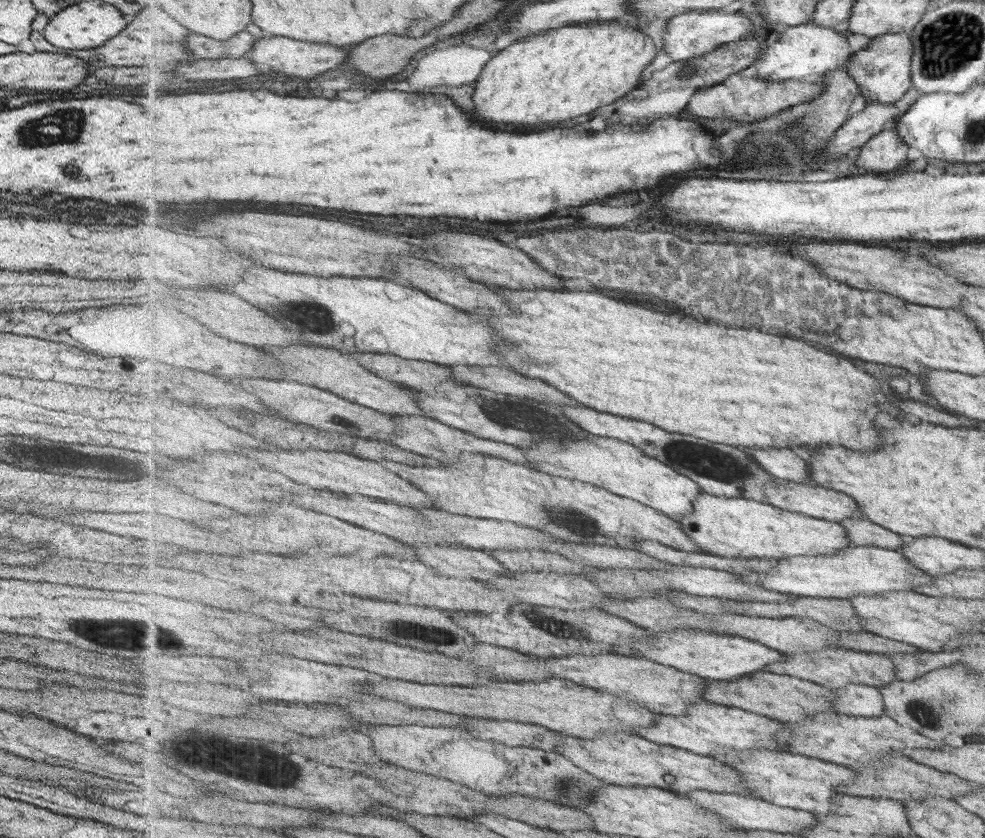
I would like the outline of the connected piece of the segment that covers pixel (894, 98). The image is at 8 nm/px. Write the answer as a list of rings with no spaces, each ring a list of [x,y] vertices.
[[[911,33],[887,34],[873,39],[865,50],[857,51],[850,58],[847,72],[868,92],[867,101],[875,100],[885,104],[899,102],[912,87],[914,65],[914,40]]]

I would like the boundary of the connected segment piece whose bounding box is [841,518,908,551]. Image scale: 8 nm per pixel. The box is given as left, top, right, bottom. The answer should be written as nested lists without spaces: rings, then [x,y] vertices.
[[[863,518],[847,519],[841,523],[841,526],[847,528],[853,547],[869,546],[899,551],[905,547],[905,542],[908,542],[908,537],[900,536]]]

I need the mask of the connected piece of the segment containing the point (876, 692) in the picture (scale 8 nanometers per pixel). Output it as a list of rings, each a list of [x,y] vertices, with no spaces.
[[[855,682],[833,692],[836,694],[833,710],[839,713],[865,718],[886,714],[884,696],[879,687]]]

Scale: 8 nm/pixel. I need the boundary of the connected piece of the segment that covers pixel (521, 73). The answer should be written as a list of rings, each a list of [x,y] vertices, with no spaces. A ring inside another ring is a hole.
[[[633,20],[593,21],[521,38],[498,51],[476,80],[473,100],[477,114],[495,124],[505,122],[517,126],[565,122],[583,114],[591,114],[595,108],[613,104],[617,98],[643,83],[648,67],[659,52],[655,42],[641,32]]]

